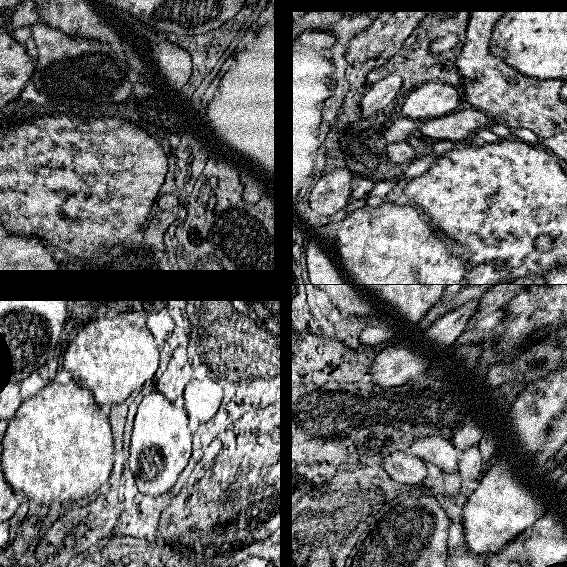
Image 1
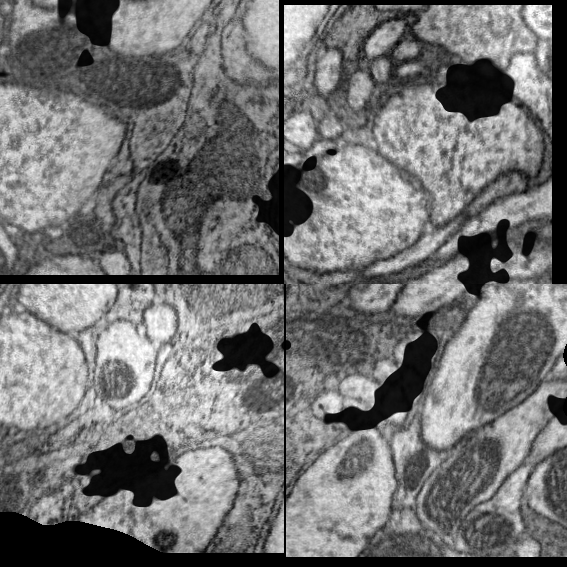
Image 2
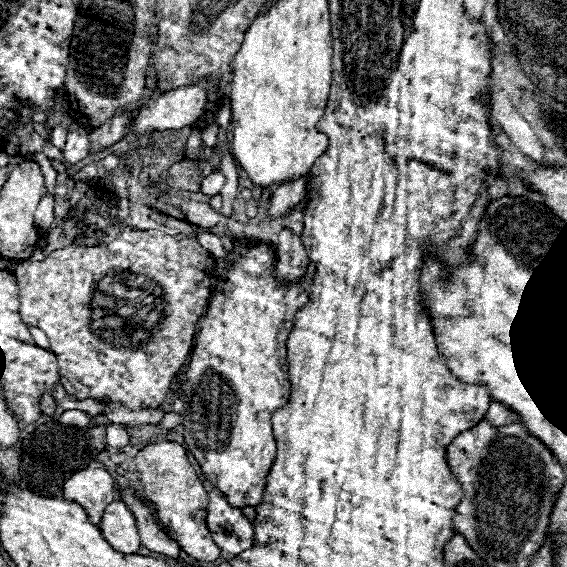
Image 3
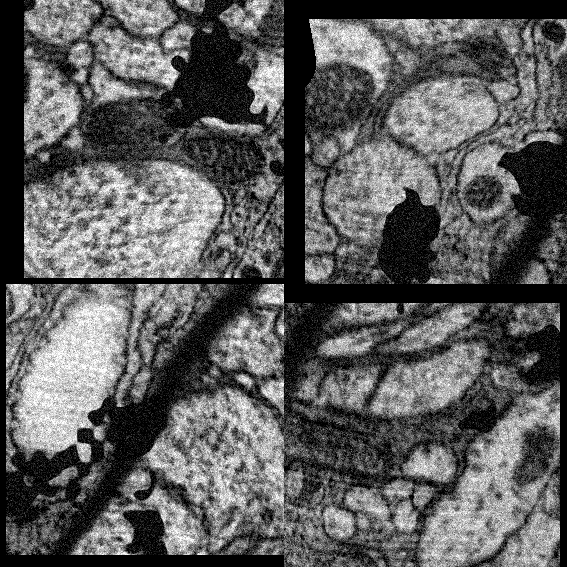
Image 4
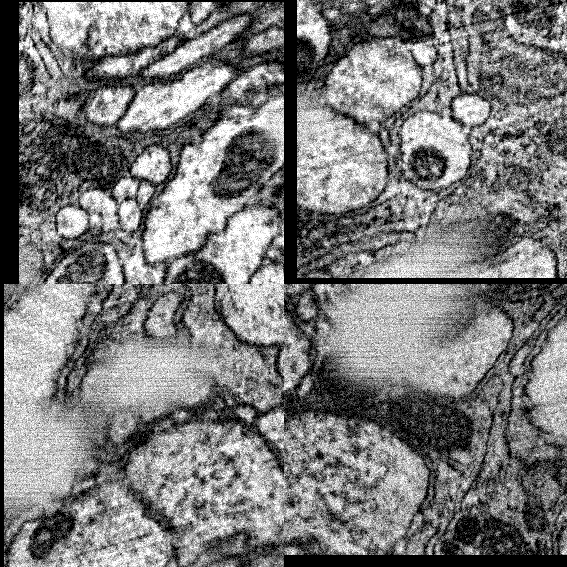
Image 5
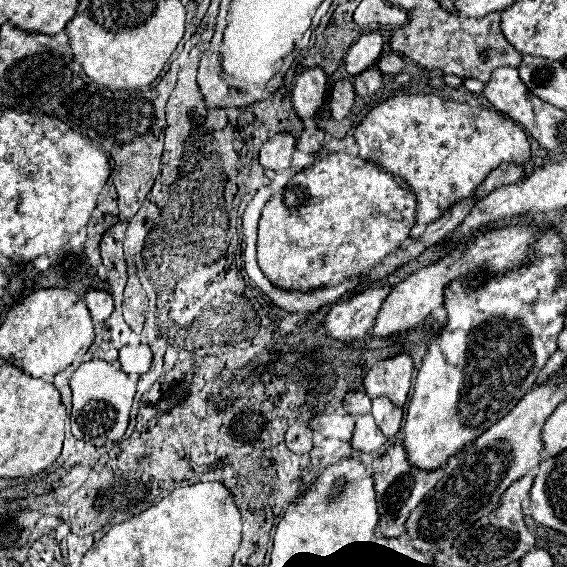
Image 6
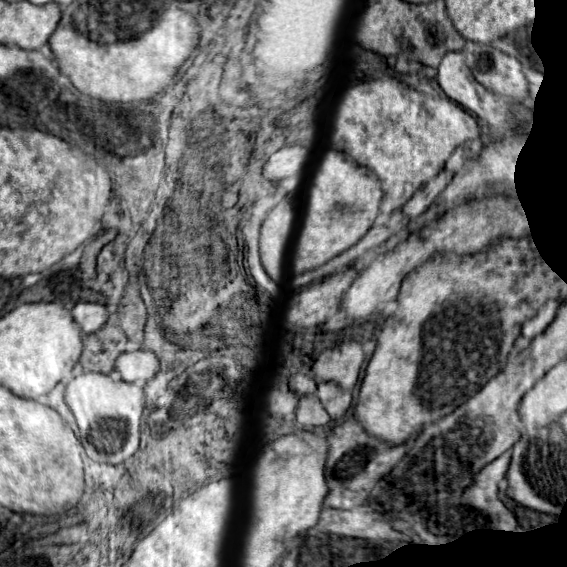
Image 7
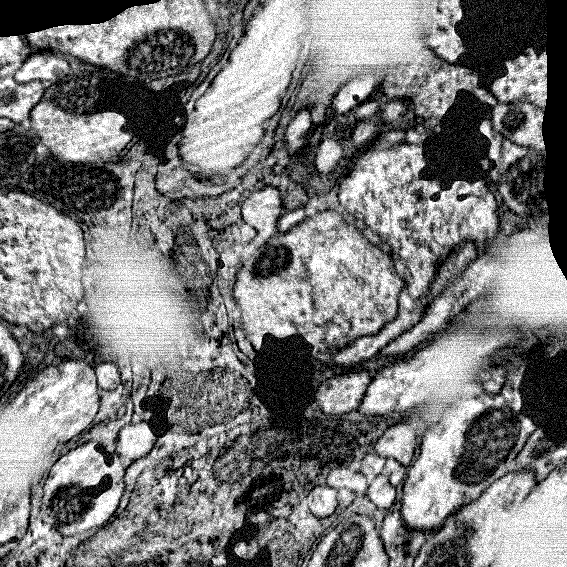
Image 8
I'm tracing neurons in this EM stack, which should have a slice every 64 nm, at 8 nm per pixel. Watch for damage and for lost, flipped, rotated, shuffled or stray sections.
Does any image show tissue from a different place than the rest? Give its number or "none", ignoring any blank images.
3

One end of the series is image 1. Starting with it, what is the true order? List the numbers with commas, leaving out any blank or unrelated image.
1, 4, 5, 8, 2, 6, 7

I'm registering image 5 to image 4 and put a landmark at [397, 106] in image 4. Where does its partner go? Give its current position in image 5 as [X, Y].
[332, 75]

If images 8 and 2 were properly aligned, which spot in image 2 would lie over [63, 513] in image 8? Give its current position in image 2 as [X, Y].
[111, 386]

